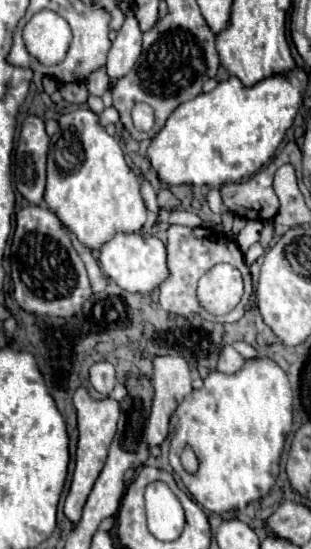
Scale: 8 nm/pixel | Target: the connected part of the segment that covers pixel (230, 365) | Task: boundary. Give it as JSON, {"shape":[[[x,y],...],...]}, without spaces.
{"shape":[[[224,346],[224,348],[220,350],[216,370],[226,372],[226,374],[234,374],[236,370],[242,368],[242,362],[244,362],[244,358],[242,358],[232,346]]]}

